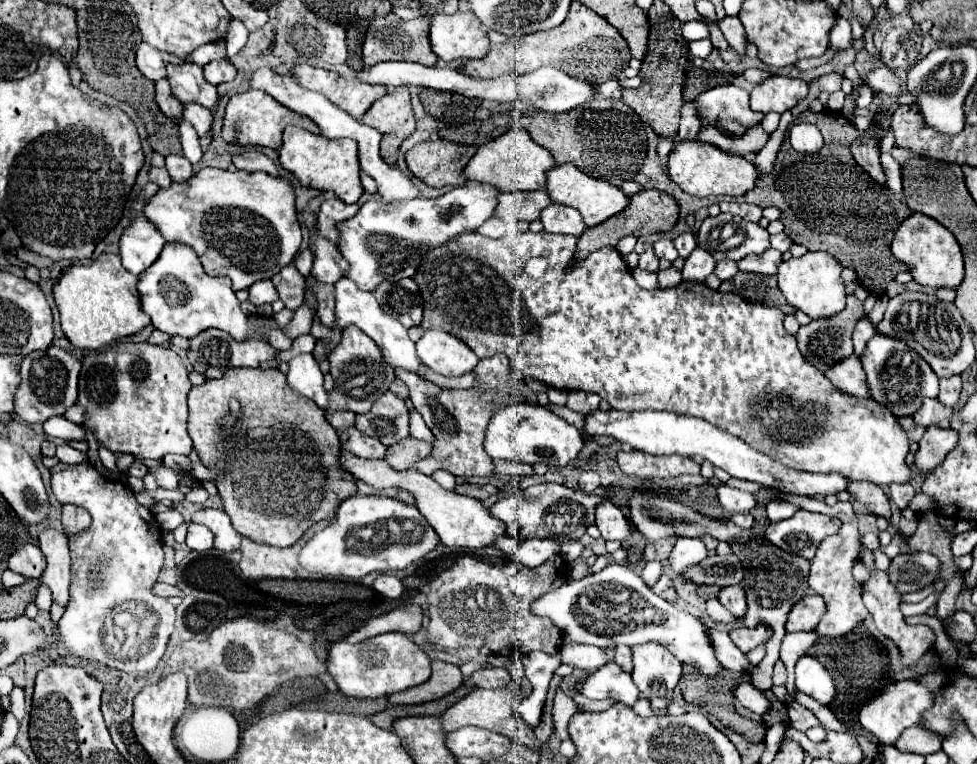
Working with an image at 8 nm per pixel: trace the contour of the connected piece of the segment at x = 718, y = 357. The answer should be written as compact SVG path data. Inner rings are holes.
M525 231L519 235L507 235L501 239L489 239L479 233L463 233L457 237L457 241L449 241L441 249L435 249L423 257L423 263L413 277L419 283L421 297L423 297L423 329L441 329L447 333L453 333L459 337L463 343L467 343L481 359L491 357L493 353L501 351L509 357L513 370L519 371L523 377L537 379L549 387L557 389L583 389L583 391L593 391L599 393L601 399L605 399L613 409L623 409L623 411L645 411L645 409L655 409L655 411L673 411L681 415L693 415L709 421L711 425L741 437L749 447L769 455L773 461L783 463L785 467L797 469L797 471L807 471L807 473L843 473L849 477L849 481L871 481L877 485L891 485L891 483L907 483L911 479L911 471L905 465L905 455L909 451L909 439L893 413L879 405L873 399L859 399L853 397L841 389L837 389L821 371L813 369L803 361L803 355L797 349L795 335L791 335L783 327L783 313L777 307L765 307L757 303L745 303L737 293L721 293L715 289L709 289L705 283L695 283L695 281L681 281L677 287L669 289L653 289L647 291L639 287L625 265L623 257L615 247L603 247L593 251L587 259L583 259L571 273L565 273L565 267L571 263L575 253L575 237L573 235L555 235L555 233L533 233ZM535 257L547 259L547 269L544 262L532 262Z

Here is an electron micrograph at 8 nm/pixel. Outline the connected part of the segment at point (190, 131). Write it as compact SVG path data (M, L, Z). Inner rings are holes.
M184 119L179 124L181 129L181 145L183 145L183 155L191 161L191 163L197 163L203 155L201 147L199 147L199 137L197 137L197 131L191 127L191 124Z

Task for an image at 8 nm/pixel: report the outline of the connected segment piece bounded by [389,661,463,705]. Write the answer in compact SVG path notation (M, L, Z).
M433 661L431 667L433 667L433 675L427 683L417 685L417 689L411 687L411 689L405 689L401 693L389 695L389 703L391 705L427 703L427 701L441 699L463 685L463 675L461 675L461 669L457 665L445 663L445 661Z

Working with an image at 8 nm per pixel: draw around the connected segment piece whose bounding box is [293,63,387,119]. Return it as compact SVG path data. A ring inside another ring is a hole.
M307 63L295 65L293 77L301 87L327 95L337 107L341 107L355 119L361 119L365 111L387 93L387 87L383 85L369 85L359 79L347 79L335 71L325 71Z

